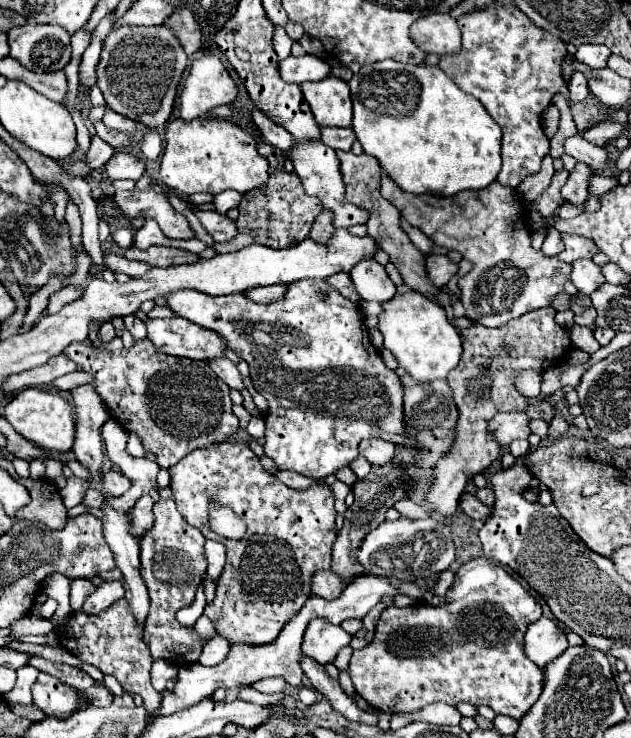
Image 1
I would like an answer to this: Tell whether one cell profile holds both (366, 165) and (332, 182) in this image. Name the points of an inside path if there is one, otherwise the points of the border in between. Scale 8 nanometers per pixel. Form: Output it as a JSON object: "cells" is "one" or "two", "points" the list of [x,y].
{"cells":"two","points":[[336,151],[343,182],[345,183],[345,198],[351,204],[356,204],[359,208],[364,208],[369,213],[369,221],[366,224]]}

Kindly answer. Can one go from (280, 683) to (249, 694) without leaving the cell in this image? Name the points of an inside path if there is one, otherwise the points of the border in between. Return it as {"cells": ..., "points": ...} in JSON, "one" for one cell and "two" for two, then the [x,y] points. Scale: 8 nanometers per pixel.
{"cells":"two","points":[[251,685],[254,689],[258,690],[261,693],[274,694],[283,692]]}

